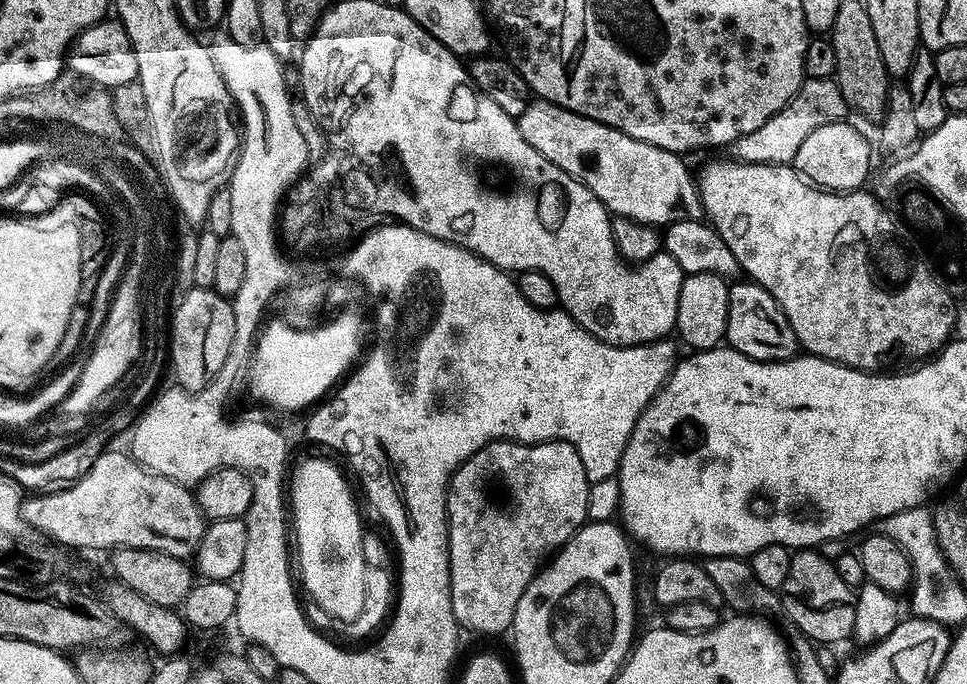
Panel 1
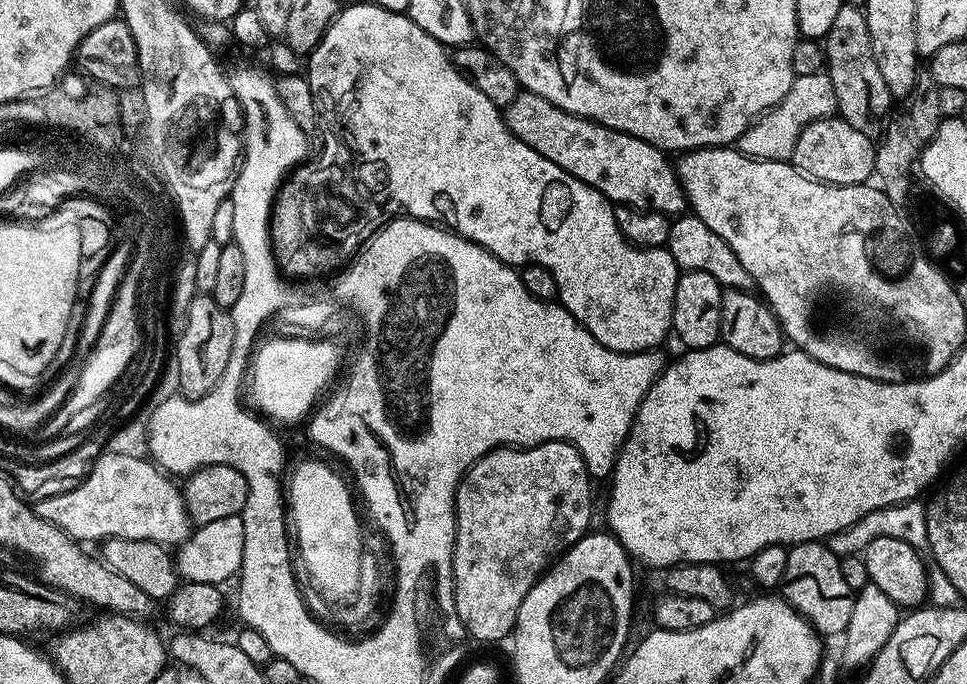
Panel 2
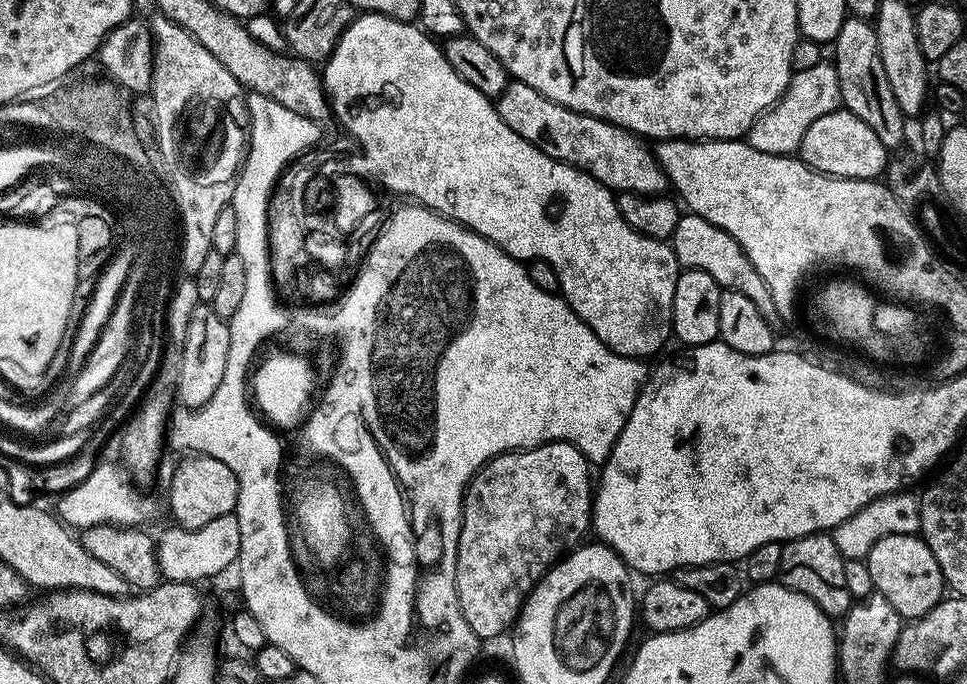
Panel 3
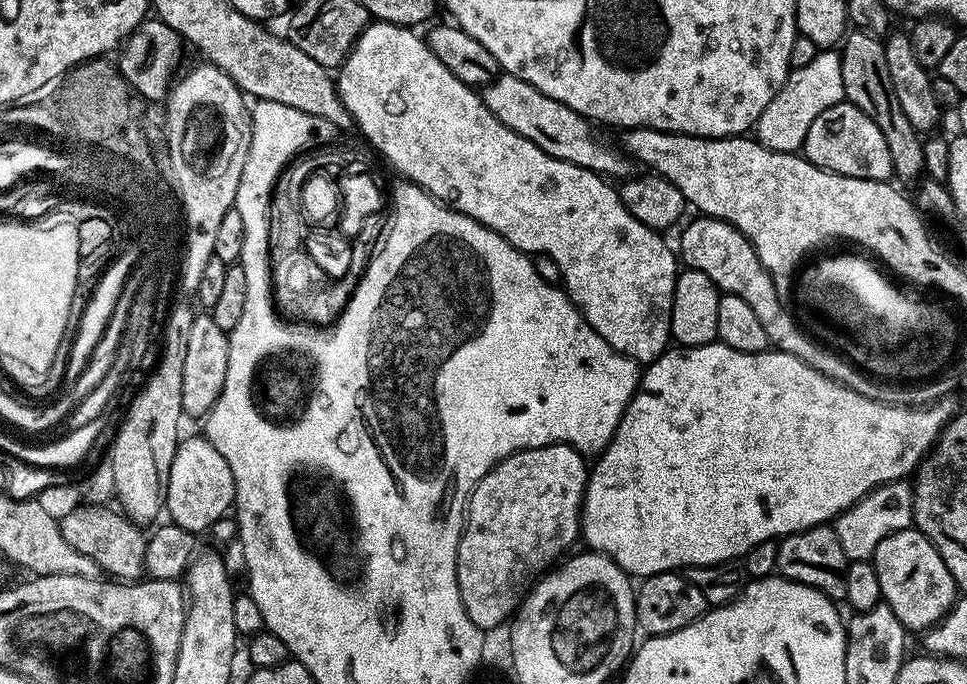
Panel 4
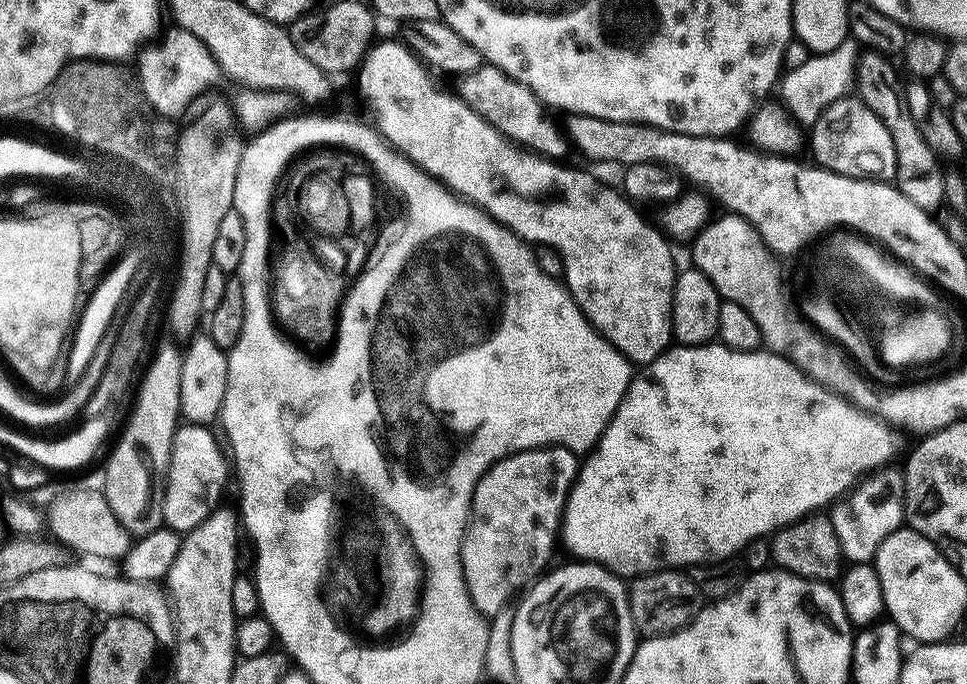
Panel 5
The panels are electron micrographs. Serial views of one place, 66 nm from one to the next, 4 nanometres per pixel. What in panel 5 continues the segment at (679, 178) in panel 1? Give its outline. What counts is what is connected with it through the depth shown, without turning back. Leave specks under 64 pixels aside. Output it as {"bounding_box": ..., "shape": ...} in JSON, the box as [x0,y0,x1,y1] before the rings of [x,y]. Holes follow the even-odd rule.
{"bounding_box":[458,66,570,158],"shape":[[[481,66],[459,81],[458,95],[466,101],[483,120],[488,120],[503,136],[539,155],[564,158],[570,140],[565,129],[551,120],[549,109],[522,82],[506,75],[501,68]]]}

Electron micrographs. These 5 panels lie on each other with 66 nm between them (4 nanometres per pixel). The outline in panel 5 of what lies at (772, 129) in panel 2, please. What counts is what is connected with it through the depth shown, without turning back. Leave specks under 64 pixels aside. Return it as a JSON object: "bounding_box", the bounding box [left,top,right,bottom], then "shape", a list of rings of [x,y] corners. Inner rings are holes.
{"bounding_box":[778,38,858,126],"shape":[[[849,38],[830,52],[817,52],[802,66],[789,68],[778,84],[779,99],[797,125],[811,126],[835,100],[840,100],[853,87],[858,45]]]}

